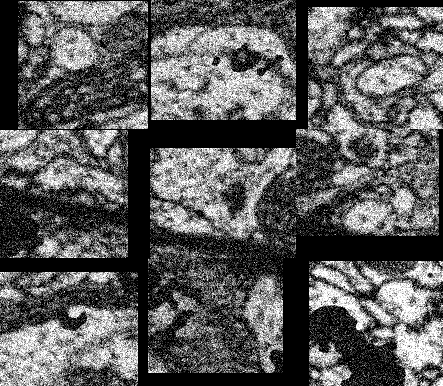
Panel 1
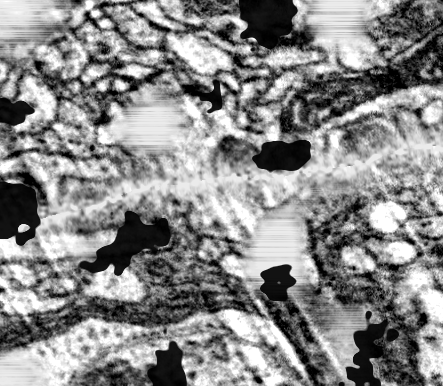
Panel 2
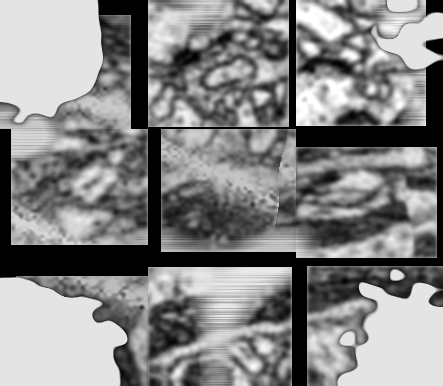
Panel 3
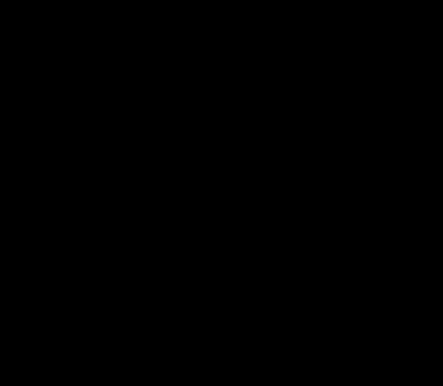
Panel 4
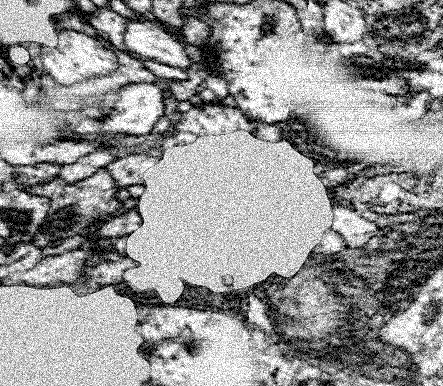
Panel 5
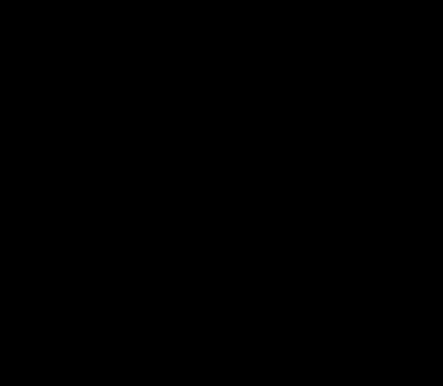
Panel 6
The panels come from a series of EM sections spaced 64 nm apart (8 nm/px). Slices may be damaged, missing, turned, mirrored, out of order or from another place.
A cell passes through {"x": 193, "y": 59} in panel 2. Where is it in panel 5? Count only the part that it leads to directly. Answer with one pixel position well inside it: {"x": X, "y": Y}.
{"x": 149, "y": 41}

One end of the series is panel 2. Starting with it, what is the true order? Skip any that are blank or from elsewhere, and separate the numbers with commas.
2, 3, 1, 5

